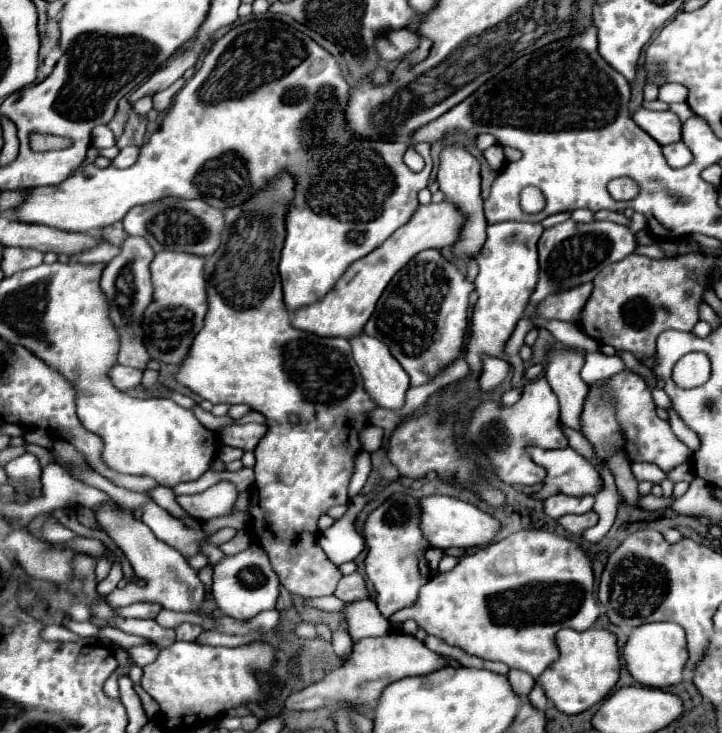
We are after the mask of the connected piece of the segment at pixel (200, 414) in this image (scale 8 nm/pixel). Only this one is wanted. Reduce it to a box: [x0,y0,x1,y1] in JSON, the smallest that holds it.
[193,404,233,430]

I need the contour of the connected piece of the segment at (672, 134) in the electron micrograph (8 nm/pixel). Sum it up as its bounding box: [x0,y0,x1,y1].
[633,108,681,146]

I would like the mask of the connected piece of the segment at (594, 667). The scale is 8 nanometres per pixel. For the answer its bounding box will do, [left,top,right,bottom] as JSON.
[537,628,621,714]

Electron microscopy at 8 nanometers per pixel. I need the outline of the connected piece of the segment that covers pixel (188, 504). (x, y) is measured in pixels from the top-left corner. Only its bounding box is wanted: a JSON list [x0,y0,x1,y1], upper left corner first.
[175,480,237,520]

